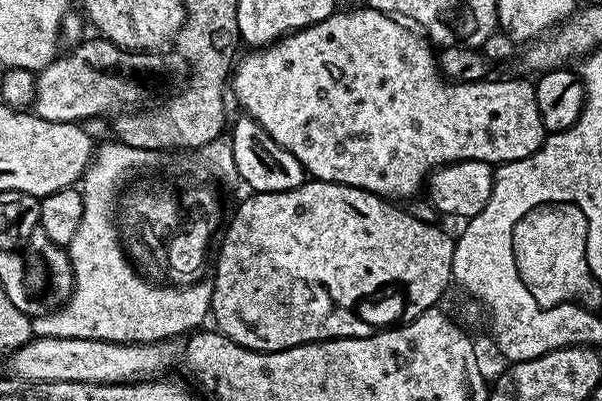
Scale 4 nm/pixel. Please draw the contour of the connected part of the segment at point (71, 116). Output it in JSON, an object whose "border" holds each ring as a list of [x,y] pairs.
{"border":[[[65,55],[48,63],[46,67],[40,71],[37,77],[37,96],[33,102],[32,110],[39,117],[43,117],[47,121],[55,121],[56,123],[80,123],[81,120],[89,117],[105,117],[112,107],[122,106],[123,85],[117,83],[117,76],[110,75],[104,70],[96,71],[87,60],[81,55]]]}

